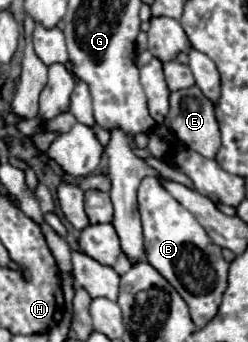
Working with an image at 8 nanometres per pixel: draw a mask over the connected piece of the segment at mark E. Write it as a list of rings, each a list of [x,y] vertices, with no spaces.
[[[197,86],[171,92],[169,102],[171,102],[171,110],[169,110],[167,118],[165,118],[165,124],[175,132],[175,136],[187,148],[199,152],[205,158],[213,158],[215,152],[219,150],[219,144],[221,144],[221,140],[219,140],[219,126],[217,126],[217,120],[215,120],[213,104],[203,96],[203,92],[199,92]]]

